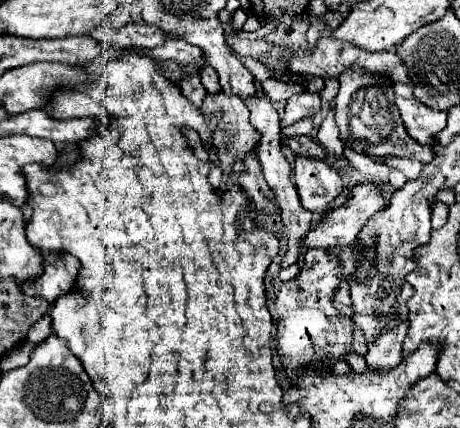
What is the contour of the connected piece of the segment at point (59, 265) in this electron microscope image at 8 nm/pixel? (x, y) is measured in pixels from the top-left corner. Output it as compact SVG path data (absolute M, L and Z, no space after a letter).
M48 257L44 263L44 273L34 283L22 285L22 291L54 305L58 297L74 291L78 269L80 263L74 257Z

